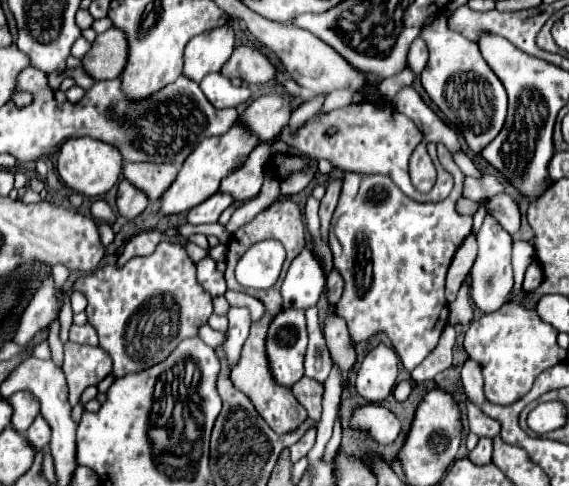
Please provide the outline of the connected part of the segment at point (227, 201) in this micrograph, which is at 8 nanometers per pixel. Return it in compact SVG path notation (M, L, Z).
M216 193L210 199L206 199L206 203L202 203L202 207L194 207L194 211L188 211L186 221L190 225L200 225L200 223L216 223L220 213L232 205L232 197L230 195L222 195Z

